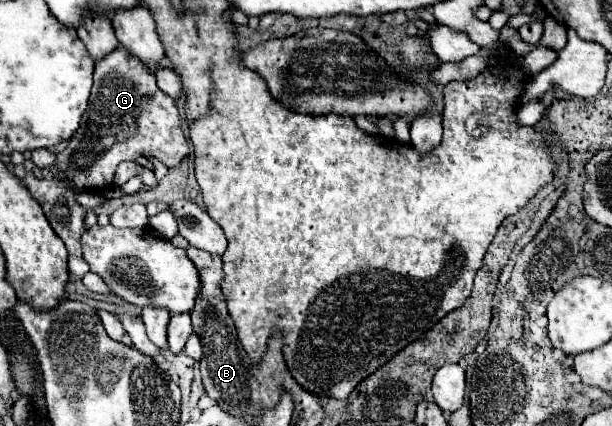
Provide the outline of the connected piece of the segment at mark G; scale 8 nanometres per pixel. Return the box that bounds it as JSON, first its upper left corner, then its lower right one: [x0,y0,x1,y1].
[25,48,189,278]

